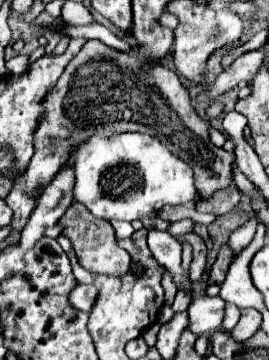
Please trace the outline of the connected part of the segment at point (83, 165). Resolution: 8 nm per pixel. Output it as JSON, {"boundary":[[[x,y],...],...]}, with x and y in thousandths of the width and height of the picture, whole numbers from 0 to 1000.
{"boundary":[[[439,369],[416,381],[349,375],[283,403],[230,464],[275,469],[275,553],[305,564],[349,603],[394,614],[498,614],[550,592],[595,586],[610,569],[677,569],[736,553],[714,467],[669,436],[639,431],[595,392],[580,392],[580,381],[543,369]]]}

